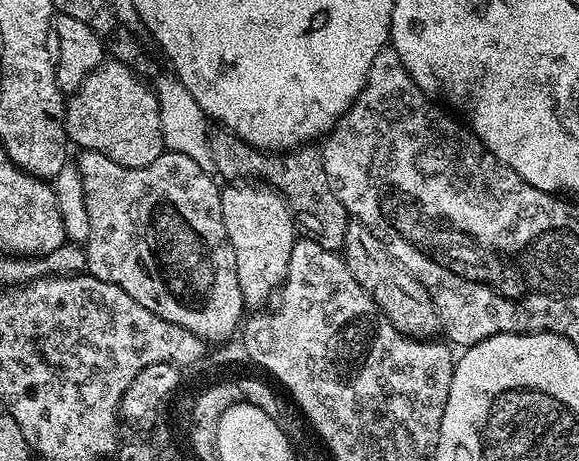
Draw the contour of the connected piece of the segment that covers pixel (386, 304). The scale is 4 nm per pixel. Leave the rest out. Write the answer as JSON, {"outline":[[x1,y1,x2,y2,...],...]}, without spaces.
{"outline":[[348,221,341,257,349,272,353,272,353,280,365,288,365,292,379,305,379,311,391,321,397,332,424,340,440,333,439,319,435,316,435,305,429,292,388,252,387,245,373,236,369,228,365,228,365,224]]}

